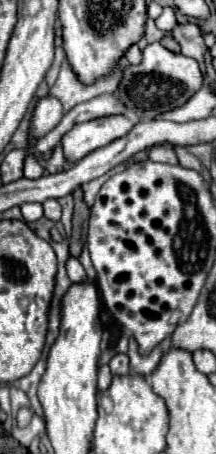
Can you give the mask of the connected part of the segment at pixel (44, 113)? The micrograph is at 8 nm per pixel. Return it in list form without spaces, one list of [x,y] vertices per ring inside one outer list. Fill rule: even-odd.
[[[42,98],[36,104],[34,116],[32,116],[32,126],[30,126],[30,134],[42,138],[46,136],[60,120],[62,120],[64,112],[62,112],[62,102],[58,98]]]

